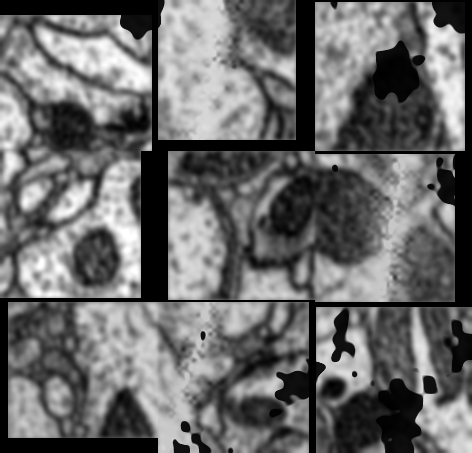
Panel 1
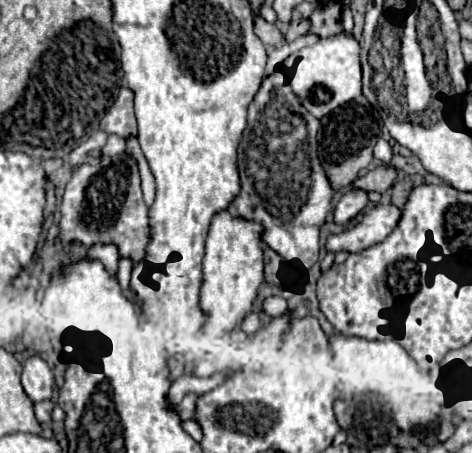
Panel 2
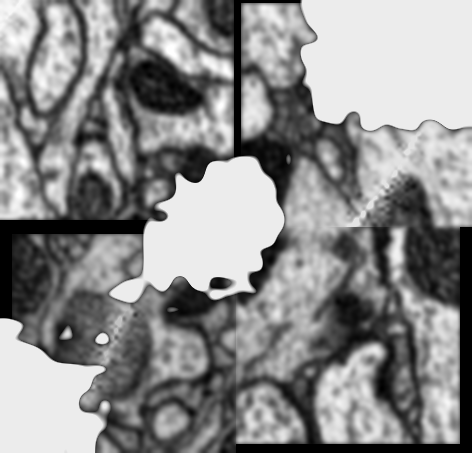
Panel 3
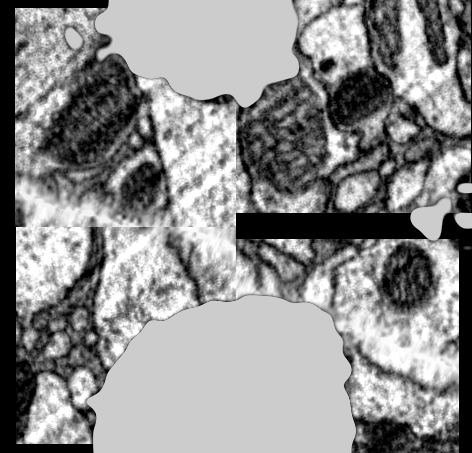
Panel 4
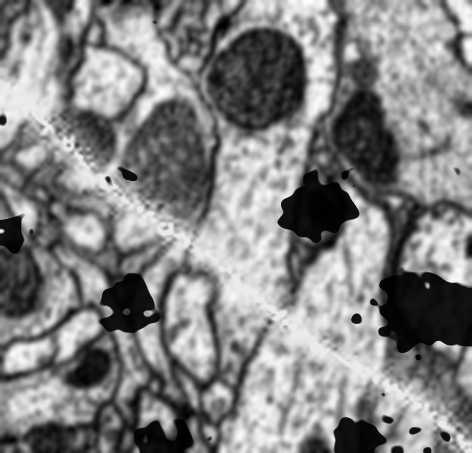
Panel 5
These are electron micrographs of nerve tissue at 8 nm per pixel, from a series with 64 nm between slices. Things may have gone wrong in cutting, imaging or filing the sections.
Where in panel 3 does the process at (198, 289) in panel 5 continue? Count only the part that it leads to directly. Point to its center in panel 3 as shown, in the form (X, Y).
(58, 59)

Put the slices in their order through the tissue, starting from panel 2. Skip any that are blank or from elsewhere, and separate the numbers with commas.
2, 1, 4, 5, 3

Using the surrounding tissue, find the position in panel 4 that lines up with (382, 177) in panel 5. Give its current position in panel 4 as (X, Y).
(83, 150)

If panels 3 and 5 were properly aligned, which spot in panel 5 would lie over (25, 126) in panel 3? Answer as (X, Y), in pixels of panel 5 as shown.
(223, 411)

